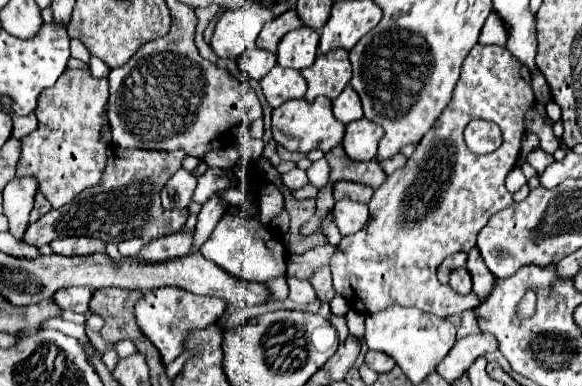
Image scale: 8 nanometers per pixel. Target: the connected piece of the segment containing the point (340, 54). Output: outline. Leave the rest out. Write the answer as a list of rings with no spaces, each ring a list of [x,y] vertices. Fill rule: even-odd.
[[[336,48],[328,54],[318,54],[316,62],[310,68],[302,70],[302,76],[308,82],[308,102],[314,102],[316,96],[326,96],[334,100],[352,78],[348,52],[344,48]]]

